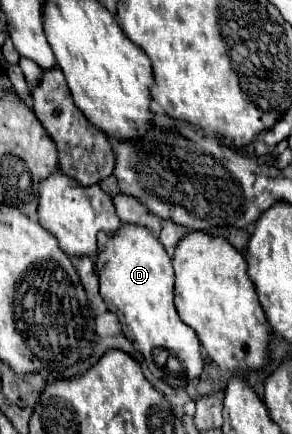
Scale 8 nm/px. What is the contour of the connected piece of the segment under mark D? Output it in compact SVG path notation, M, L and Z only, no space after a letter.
M121 224L121 228L113 234L99 234L97 236L97 256L95 256L95 268L99 274L101 284L101 296L111 312L119 316L119 322L123 326L123 332L129 340L133 340L139 350L145 356L145 362L153 376L165 380L171 386L185 386L189 380L199 378L203 372L203 356L201 356L201 344L197 340L197 334L183 324L179 318L175 304L173 304L173 266L171 258L165 252L163 244L155 234L141 226L141 224Z

